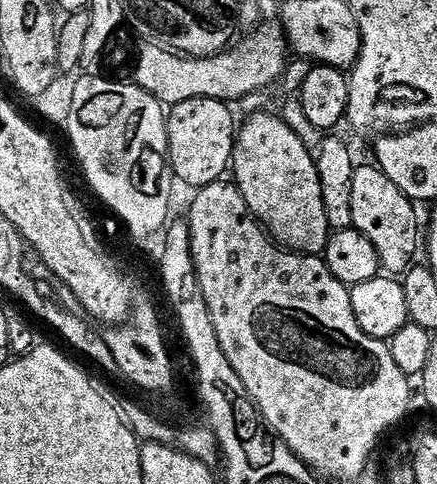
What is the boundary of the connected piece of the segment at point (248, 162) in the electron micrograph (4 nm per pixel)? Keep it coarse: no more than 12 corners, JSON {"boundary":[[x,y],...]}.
{"boundary":[[284,117],[240,123],[232,181],[284,249],[331,231],[310,147]]}

